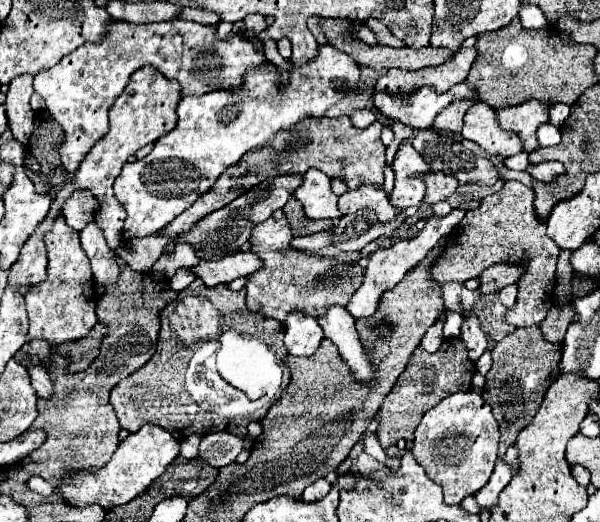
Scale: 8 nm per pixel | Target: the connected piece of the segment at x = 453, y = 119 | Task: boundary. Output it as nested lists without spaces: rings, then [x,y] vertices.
[[[453,99],[453,103],[449,107],[445,107],[433,121],[433,129],[437,131],[453,131],[459,133],[463,127],[463,115],[467,113],[467,109],[475,103],[475,99]]]

